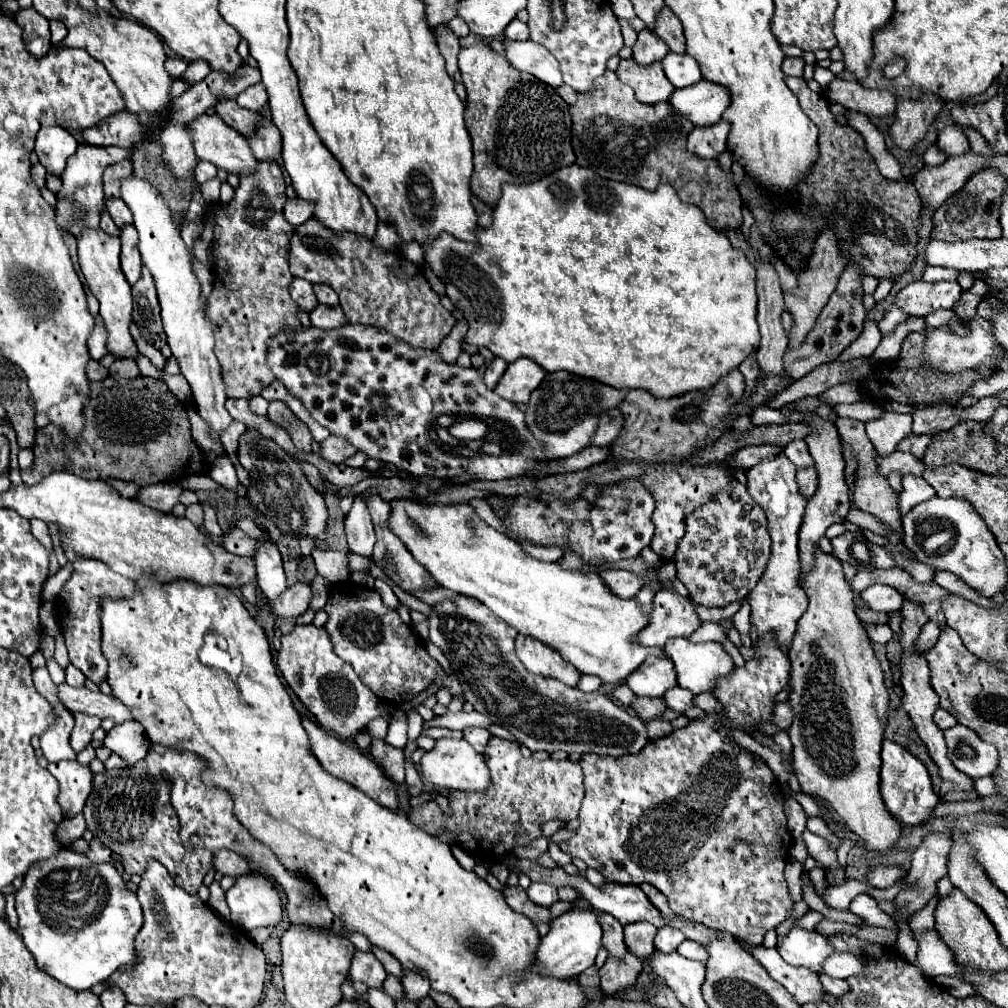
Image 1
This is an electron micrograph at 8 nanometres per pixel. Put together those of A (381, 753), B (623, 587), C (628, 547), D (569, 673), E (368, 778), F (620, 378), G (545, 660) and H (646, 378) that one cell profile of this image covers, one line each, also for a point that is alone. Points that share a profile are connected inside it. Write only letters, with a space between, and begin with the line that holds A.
A
B
C
D G
E
F H

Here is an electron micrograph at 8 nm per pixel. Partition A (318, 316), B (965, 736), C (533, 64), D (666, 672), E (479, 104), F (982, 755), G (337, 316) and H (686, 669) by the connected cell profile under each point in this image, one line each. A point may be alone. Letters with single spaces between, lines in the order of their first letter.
A G
B F
C
D
E
H

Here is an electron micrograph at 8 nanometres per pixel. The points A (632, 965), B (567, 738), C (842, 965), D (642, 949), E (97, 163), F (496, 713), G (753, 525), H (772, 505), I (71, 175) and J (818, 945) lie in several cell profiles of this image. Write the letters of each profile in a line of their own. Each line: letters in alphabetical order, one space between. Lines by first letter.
A
B F
C
D
E I
G
H
J

